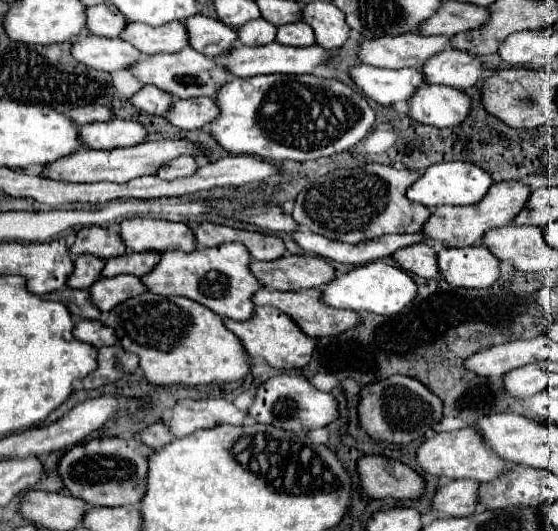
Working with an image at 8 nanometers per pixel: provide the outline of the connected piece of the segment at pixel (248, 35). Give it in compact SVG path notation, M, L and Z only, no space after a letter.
M259 17L259 19L239 27L237 33L239 33L239 41L243 45L267 45L267 43L275 41L275 31L277 31L277 27L273 23L267 23L267 19Z

